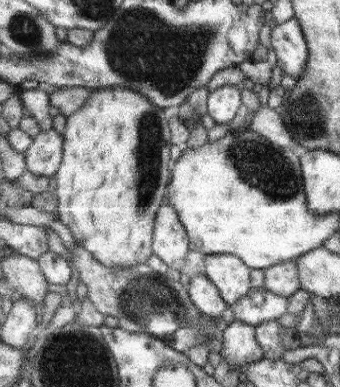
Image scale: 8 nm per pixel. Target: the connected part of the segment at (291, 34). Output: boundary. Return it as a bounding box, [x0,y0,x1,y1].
[273,16,311,80]

